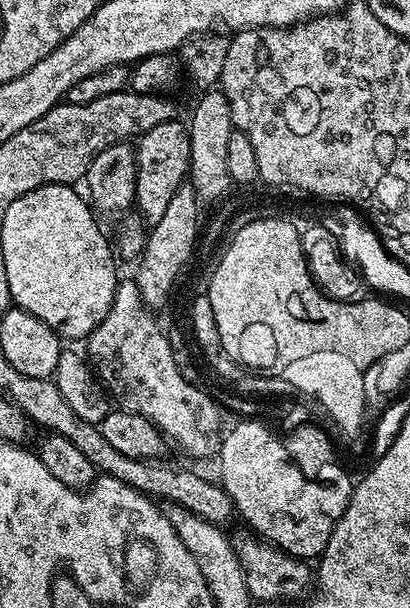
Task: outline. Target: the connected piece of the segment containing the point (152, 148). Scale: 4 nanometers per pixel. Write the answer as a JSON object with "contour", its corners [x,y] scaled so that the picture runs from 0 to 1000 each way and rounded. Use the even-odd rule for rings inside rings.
{"contour":[[[439,196],[388,201],[371,214],[359,214],[332,232],[334,252],[334,304],[329,306],[329,342],[344,347],[344,355],[356,362],[356,370],[371,372],[398,359],[407,339],[427,313],[454,301],[461,286],[461,238],[459,209]]]}

